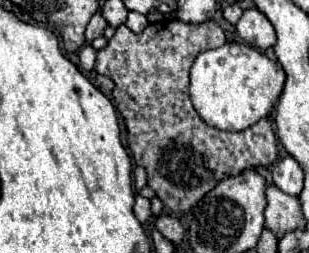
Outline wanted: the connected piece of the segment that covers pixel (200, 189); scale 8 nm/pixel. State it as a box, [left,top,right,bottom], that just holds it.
[95,20,277,214]

